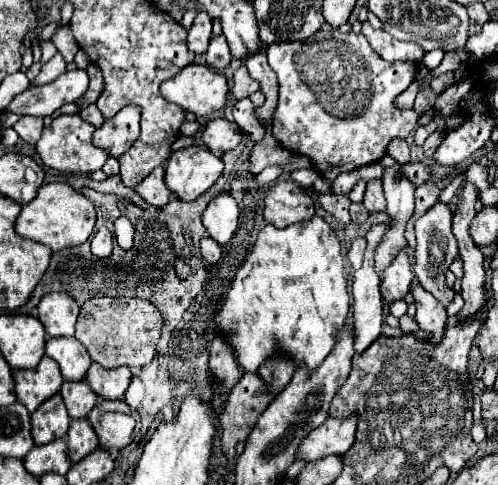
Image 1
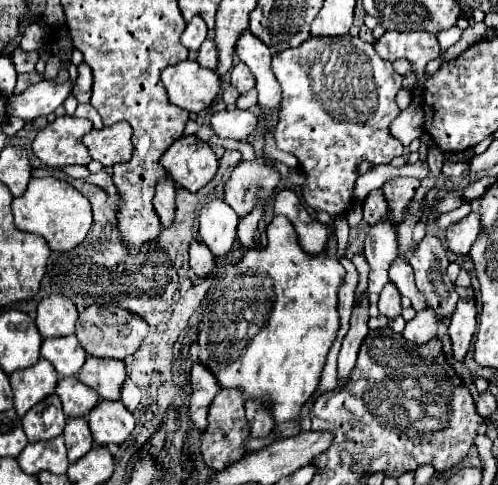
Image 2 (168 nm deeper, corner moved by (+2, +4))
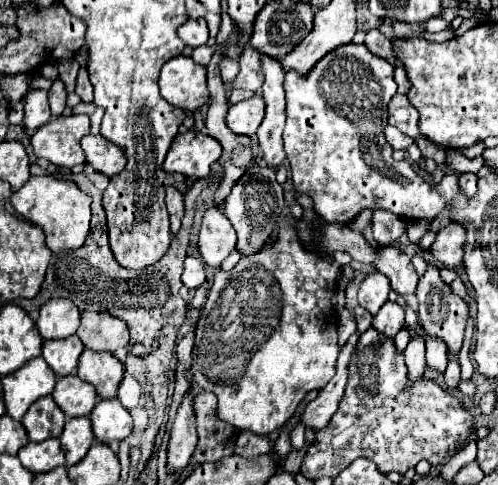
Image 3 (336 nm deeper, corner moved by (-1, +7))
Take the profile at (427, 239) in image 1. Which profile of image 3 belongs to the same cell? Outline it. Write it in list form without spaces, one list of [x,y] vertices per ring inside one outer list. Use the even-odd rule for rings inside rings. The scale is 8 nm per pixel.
[[[427,264],[425,274],[419,278],[419,284],[417,284],[417,300],[419,300],[419,310],[417,310],[419,326],[427,334],[445,340],[447,342],[447,348],[449,348],[449,354],[459,354],[461,344],[463,344],[463,330],[465,330],[465,324],[467,324],[469,308],[451,290],[451,286],[443,282],[443,278],[439,274],[439,268],[435,264]]]

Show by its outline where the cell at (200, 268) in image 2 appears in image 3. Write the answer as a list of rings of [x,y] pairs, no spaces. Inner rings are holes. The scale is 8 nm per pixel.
[[[187,256],[181,280],[183,280],[183,284],[187,288],[199,288],[205,282],[205,266],[203,266],[203,262],[199,258],[195,258],[195,256]]]

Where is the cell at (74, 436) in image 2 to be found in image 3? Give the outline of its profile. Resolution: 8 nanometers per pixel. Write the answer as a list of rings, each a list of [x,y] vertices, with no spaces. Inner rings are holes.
[[[69,418],[65,424],[63,434],[59,436],[65,454],[67,454],[67,462],[77,464],[79,460],[85,458],[87,450],[91,448],[91,444],[95,442],[95,436],[91,432],[91,420],[89,418]]]

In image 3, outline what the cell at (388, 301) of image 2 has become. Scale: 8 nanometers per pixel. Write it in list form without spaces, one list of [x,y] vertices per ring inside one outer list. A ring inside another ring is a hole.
[[[387,300],[387,304],[383,304],[383,308],[373,316],[373,328],[383,332],[387,338],[393,338],[403,324],[403,308],[391,300]]]

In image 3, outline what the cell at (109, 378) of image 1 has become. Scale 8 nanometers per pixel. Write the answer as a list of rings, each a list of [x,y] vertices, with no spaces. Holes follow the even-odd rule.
[[[87,348],[83,356],[79,356],[77,376],[93,384],[101,398],[117,396],[117,388],[123,380],[123,374],[123,364],[109,352],[95,352]]]

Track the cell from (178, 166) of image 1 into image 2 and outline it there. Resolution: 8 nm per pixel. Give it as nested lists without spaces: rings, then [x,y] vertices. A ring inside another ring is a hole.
[[[194,135],[176,139],[162,155],[160,165],[190,193],[202,189],[218,171],[218,159],[210,145],[196,139]]]

